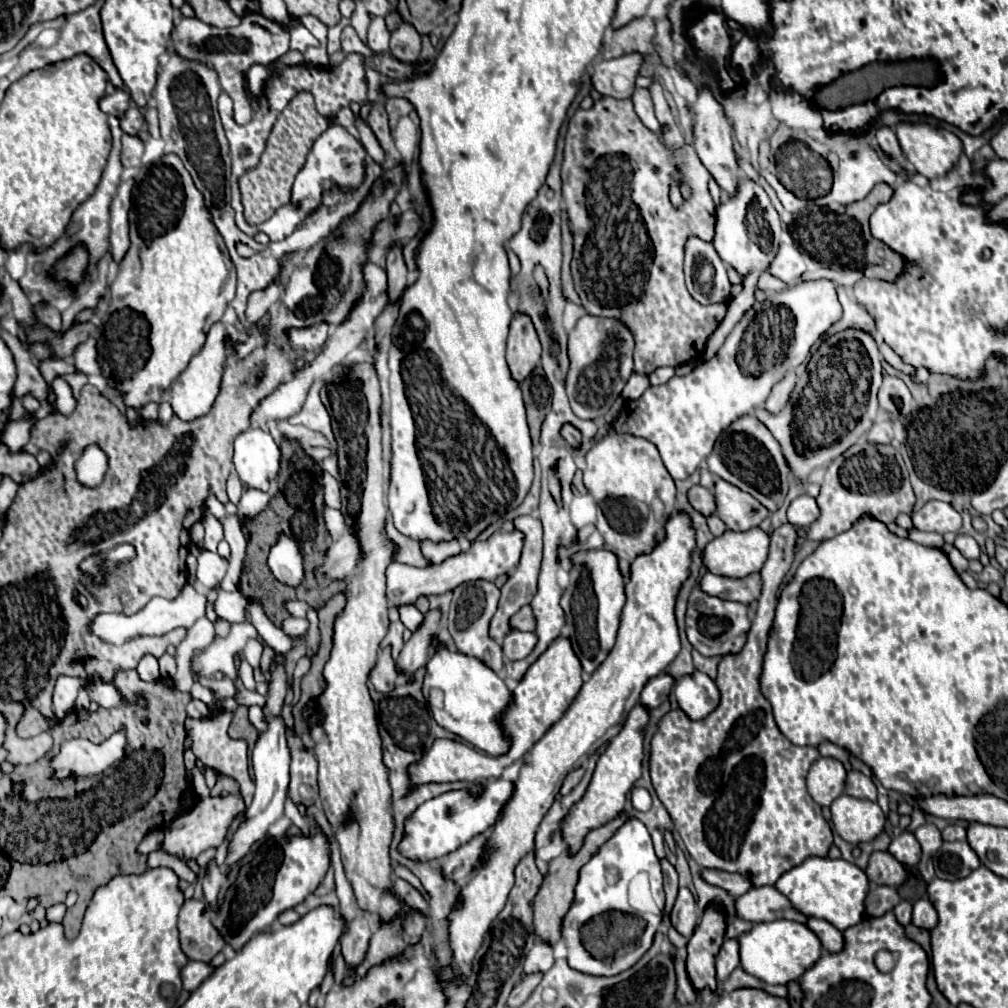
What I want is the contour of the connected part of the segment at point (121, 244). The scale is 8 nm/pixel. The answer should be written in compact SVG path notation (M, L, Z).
M122 182L112 206L110 206L110 252L116 264L126 256L126 248L130 248L130 226L128 226L128 210L130 210L132 182Z

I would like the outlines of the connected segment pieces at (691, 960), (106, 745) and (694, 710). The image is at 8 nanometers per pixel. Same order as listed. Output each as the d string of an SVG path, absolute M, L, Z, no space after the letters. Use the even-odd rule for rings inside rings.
M708 906L694 936L688 944L686 972L690 976L690 984L694 990L710 988L716 990L716 972L714 958L724 942L724 914L716 906Z
M124 728L114 732L108 740L94 744L86 738L74 738L60 746L58 754L50 758L52 778L54 780L72 780L72 778L92 778L112 766L116 760L122 760L126 748Z
M694 670L692 674L686 674L676 680L674 696L676 696L678 706L692 720L702 720L716 708L720 692L712 678Z

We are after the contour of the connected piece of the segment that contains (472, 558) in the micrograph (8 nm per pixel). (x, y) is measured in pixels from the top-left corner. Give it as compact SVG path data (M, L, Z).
M514 530L512 534L508 532L496 532L492 534L486 542L474 542L468 552L460 552L458 556L450 556L442 564L434 564L428 568L414 568L406 566L400 562L392 562L386 570L386 598L396 606L406 606L414 604L420 596L432 596L432 594L444 594L448 590L454 590L456 586L464 582L474 582L474 580L490 580L494 582L502 574L510 574L520 560L520 550L522 550L524 536L522 532Z

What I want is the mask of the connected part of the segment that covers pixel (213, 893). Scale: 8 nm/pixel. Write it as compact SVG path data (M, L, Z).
M212 858L212 860L208 862L208 870L206 870L204 880L202 880L204 896L206 896L206 900L210 902L210 906L216 906L216 896L218 896L218 890L220 890L222 878L224 878L224 874L220 872L220 868L218 868L216 860Z

